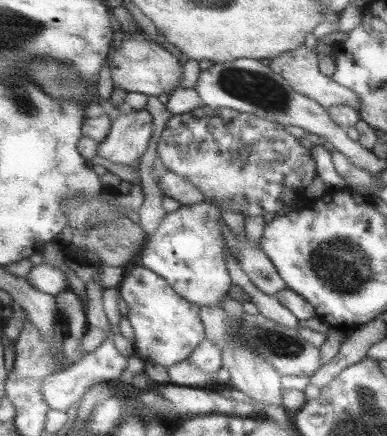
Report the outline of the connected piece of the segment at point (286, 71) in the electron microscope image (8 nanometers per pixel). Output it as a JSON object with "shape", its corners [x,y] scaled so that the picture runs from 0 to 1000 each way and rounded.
{"shape":[[[780,103],[762,115],[739,117],[729,126],[700,133],[693,151],[703,165],[724,170],[770,216],[786,216],[786,220],[811,229],[842,252],[894,241],[930,261],[930,229],[925,229],[920,213],[863,188],[855,177],[827,167],[817,122],[809,115],[796,115],[791,106]]]}

